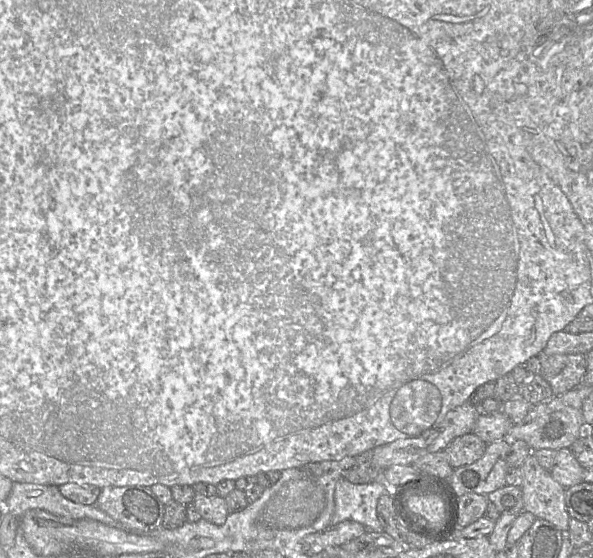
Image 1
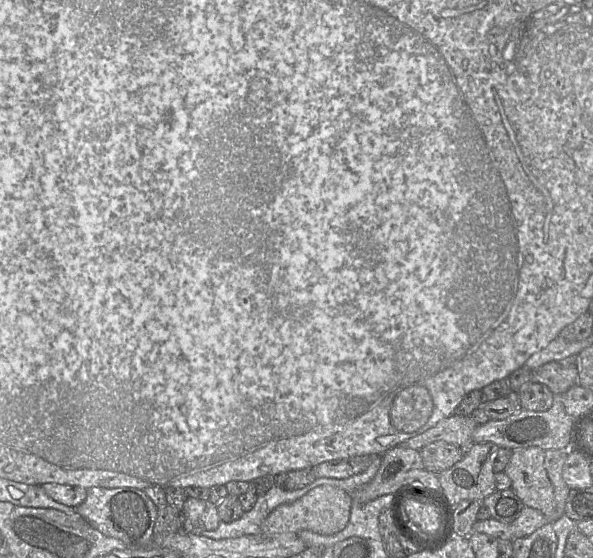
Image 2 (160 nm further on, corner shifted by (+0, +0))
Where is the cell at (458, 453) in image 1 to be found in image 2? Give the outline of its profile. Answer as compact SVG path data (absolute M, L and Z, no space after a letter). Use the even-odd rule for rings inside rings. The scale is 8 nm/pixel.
M445 441L430 443L420 450L424 469L441 473L461 460L465 450Z

